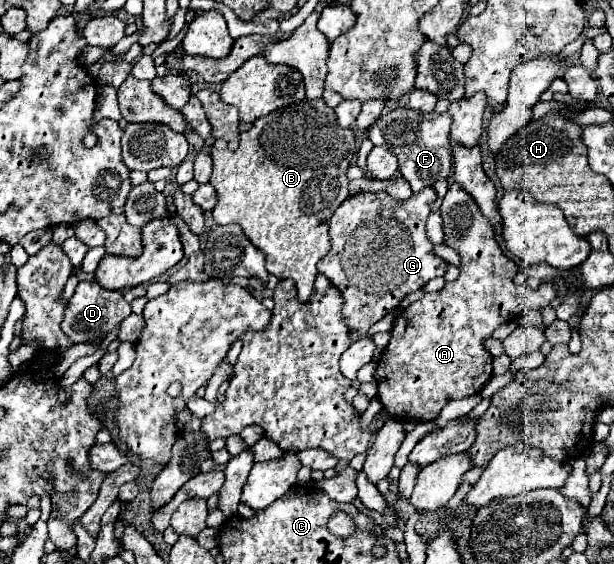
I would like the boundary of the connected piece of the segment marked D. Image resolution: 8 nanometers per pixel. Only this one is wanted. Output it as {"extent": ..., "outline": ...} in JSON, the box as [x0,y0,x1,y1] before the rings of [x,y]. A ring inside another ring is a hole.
{"extent":[62,281,130,343],"outline":[[[80,281],[76,287],[76,293],[68,299],[62,331],[72,343],[92,343],[102,341],[106,335],[110,335],[126,317],[130,315],[130,303],[124,301],[120,291],[108,291],[102,289],[98,283]]]}

